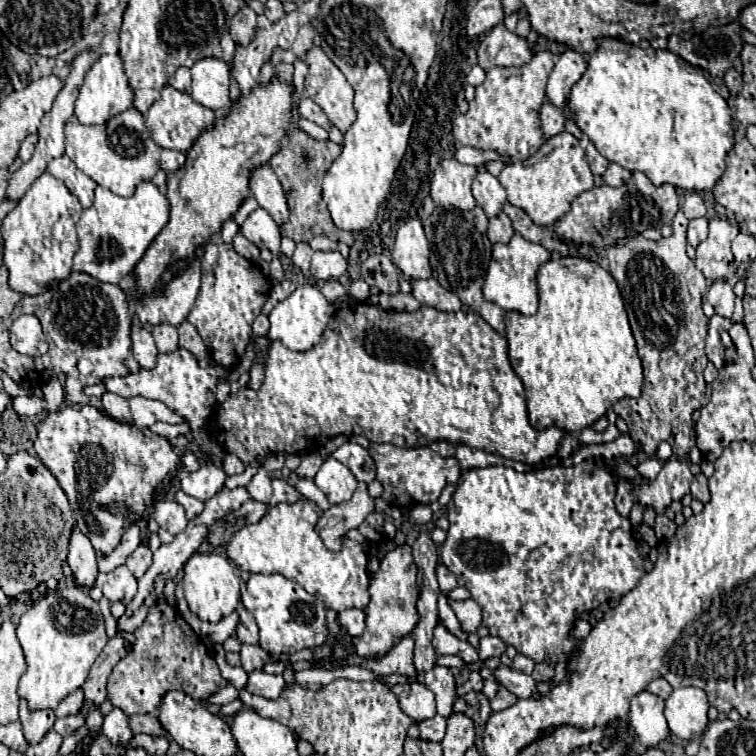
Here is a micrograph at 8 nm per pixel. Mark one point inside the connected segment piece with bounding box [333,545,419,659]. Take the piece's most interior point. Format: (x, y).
(393, 590)

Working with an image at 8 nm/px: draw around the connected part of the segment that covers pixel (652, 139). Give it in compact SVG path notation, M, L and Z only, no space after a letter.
M601 39L601 47L589 57L587 71L573 85L567 107L575 113L579 129L609 161L619 163L631 173L645 173L653 185L669 183L687 191L711 191L723 177L727 153L735 145L733 115L717 89L701 69L681 63L667 49L641 49L619 39Z

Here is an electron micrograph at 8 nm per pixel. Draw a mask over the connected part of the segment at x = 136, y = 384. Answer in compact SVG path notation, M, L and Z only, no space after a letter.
M179 347L171 353L159 353L157 355L157 365L153 369L139 369L135 373L127 373L121 377L111 377L105 379L107 391L121 395L125 399L129 397L145 397L145 399L155 399L165 403L171 411L175 411L179 417L185 419L185 423L191 427L191 431L199 429L205 425L207 417L213 413L215 407L215 391L217 391L217 381L227 375L229 369L215 365L215 367L201 367L197 357L189 353L187 349Z

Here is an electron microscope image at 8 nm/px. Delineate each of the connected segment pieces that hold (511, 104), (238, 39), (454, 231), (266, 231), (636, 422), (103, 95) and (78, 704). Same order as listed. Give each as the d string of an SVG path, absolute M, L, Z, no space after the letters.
M537 51L533 59L521 67L493 67L487 71L485 81L477 87L469 111L453 121L455 147L475 147L481 151L495 149L511 159L529 159L543 143L539 109L545 101L545 87L553 69L553 53Z
M245 5L243 9L239 9L239 11L233 15L229 29L231 29L231 37L233 37L235 43L247 45L247 43L253 39L255 19L257 19L257 15L255 15L255 11L253 11L249 5Z
M437 207L429 219L427 225L431 225L433 235L429 235L429 243L433 247L435 255L435 279L449 291L453 291L463 305L477 311L499 335L505 335L505 323L503 323L503 309L499 309L493 303L487 303L481 295L483 277L489 267L491 259L491 243L485 235L487 231L487 217L479 213L479 223L475 221L475 211L459 211L459 209L441 209Z
M255 209L241 225L241 233L259 249L269 249L273 255L279 253L279 227L265 209Z
M679 209L671 221L673 233L669 237L649 241L643 235L635 235L625 245L607 249L609 273L621 289L645 375L641 395L637 399L619 399L613 403L613 411L625 419L631 439L647 457L657 453L661 441L667 441L677 457L685 457L695 445L691 435L693 411L705 407L711 399L703 379L707 367L703 347L709 319L703 315L701 299L707 283L685 253L687 223Z
M103 53L87 71L85 81L81 85L77 103L75 103L75 115L79 123L105 123L105 119L111 119L113 115L129 109L133 105L133 89L129 87L129 79L123 67L123 59L119 53L107 55Z
M77 689L77 691L69 693L69 695L59 703L59 707L55 709L55 715L57 715L57 717L67 717L69 713L77 713L81 707L83 707L83 691Z

